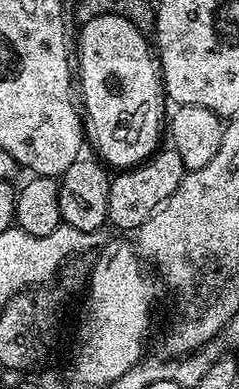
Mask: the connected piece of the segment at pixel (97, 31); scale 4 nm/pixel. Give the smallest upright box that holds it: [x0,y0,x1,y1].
[77,16,165,170]

